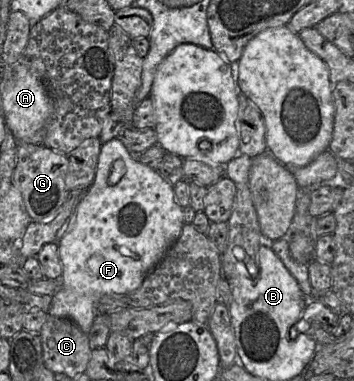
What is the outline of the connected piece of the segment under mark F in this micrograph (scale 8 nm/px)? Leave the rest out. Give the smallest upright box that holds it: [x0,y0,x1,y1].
[48,138,184,334]

